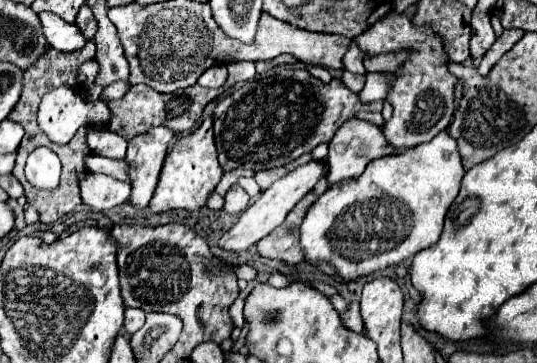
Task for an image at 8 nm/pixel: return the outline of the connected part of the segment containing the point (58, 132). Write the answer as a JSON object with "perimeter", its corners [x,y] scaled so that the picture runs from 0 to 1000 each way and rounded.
{"perimeter":[[[114,237],[88,259],[71,298],[73,347],[102,397],[121,397],[155,342],[199,342],[210,314],[188,275],[162,281],[140,242]]]}

